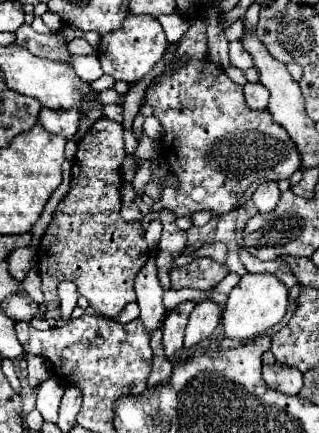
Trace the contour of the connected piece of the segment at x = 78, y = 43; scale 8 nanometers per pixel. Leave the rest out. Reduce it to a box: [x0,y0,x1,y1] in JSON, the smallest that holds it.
[68,37,94,55]

